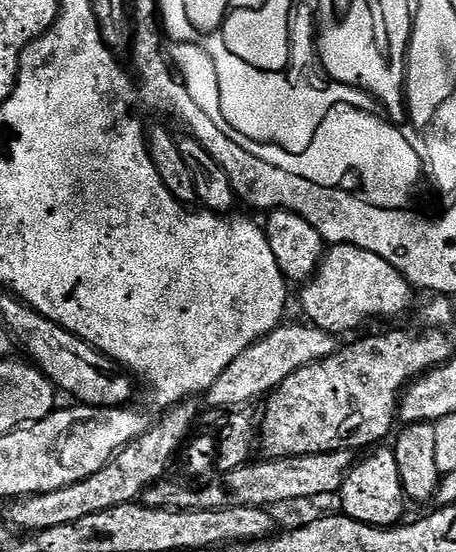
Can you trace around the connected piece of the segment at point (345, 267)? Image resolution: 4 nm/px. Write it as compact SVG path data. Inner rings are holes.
M335 242L323 253L323 261L310 280L302 285L299 304L314 327L342 338L346 332L370 320L391 320L403 316L415 304L416 289L381 254L361 250L346 242Z

